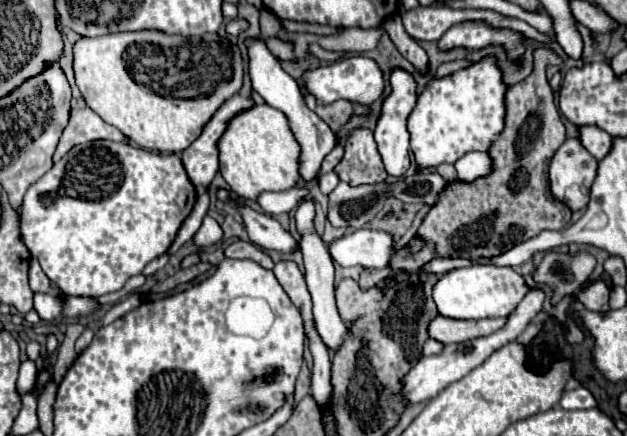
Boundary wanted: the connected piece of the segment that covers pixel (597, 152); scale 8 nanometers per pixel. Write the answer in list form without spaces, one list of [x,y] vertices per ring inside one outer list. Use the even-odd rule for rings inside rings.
[[[595,125],[579,127],[579,141],[595,159],[603,159],[611,149],[611,135]]]

